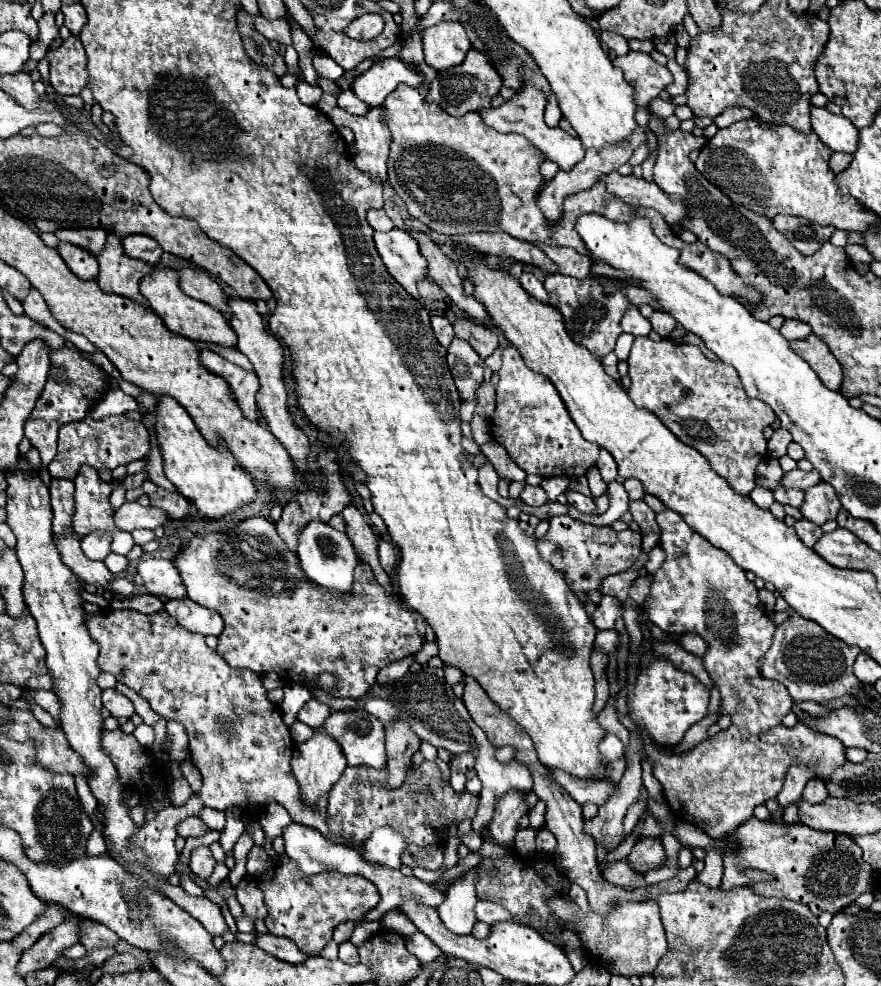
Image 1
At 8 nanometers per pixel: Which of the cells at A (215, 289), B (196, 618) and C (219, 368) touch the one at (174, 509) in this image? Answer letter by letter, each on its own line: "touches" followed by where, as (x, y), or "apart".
A: apart
B: apart
C: apart

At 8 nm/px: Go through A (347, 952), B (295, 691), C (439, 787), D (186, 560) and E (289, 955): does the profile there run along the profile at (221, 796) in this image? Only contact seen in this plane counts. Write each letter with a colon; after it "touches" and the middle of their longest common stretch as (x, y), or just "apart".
A: apart
B: touches (282, 718)
C: touches (339, 834)
D: touches (235, 667)
E: apart

